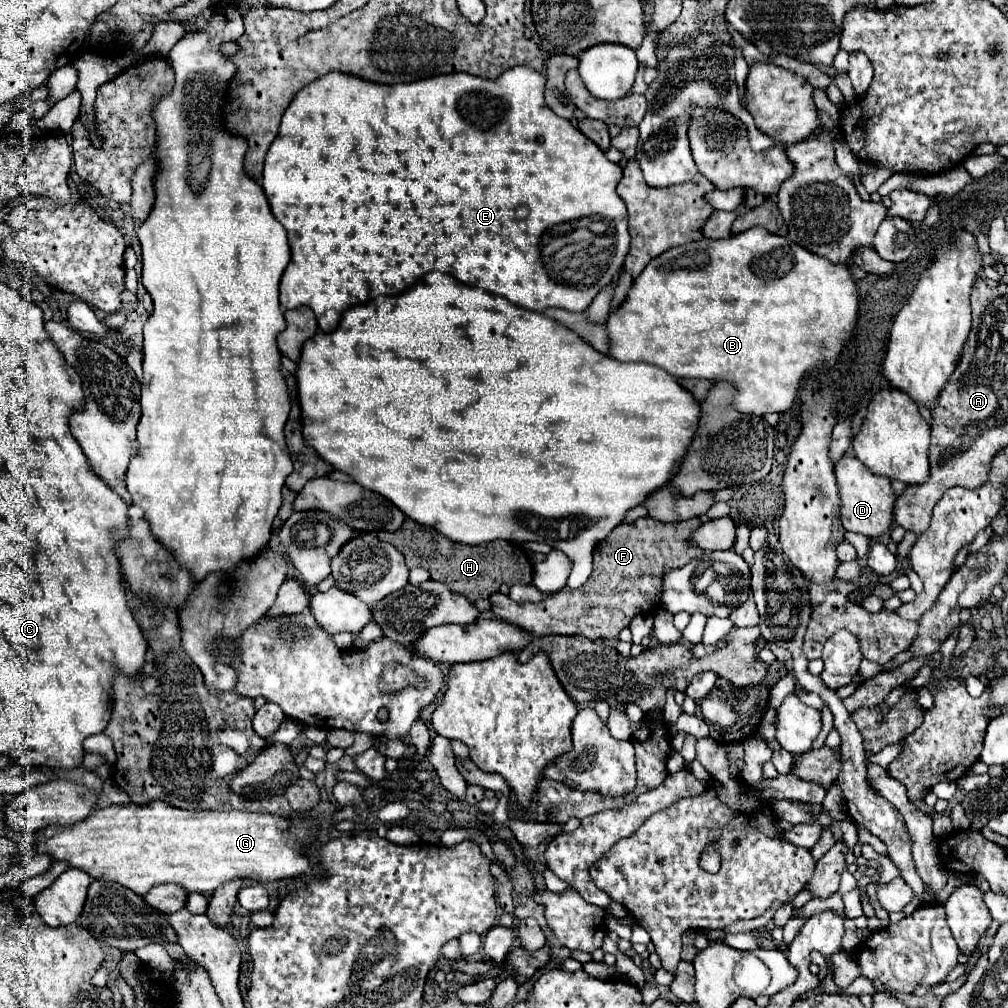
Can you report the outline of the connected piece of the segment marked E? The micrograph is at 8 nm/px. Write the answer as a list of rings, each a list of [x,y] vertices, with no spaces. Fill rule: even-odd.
[[[514,66],[510,70],[506,70],[502,76],[498,76],[496,80],[484,80],[484,78],[478,78],[478,76],[470,76],[470,74],[446,74],[446,76],[434,76],[434,78],[426,78],[426,80],[418,80],[418,82],[412,82],[412,84],[398,84],[398,86],[378,86],[376,82],[366,82],[354,74],[338,74],[338,72],[332,72],[332,74],[326,74],[314,82],[310,82],[310,86],[304,86],[296,96],[294,100],[290,102],[290,106],[286,108],[284,116],[282,116],[282,124],[280,124],[280,130],[278,130],[278,136],[276,140],[270,144],[268,148],[268,154],[266,154],[266,162],[264,162],[264,176],[262,176],[262,188],[266,192],[266,198],[270,202],[270,208],[272,208],[272,214],[278,218],[278,222],[286,228],[288,232],[288,242],[290,242],[290,248],[292,248],[292,260],[288,264],[288,268],[284,270],[282,274],[282,280],[280,280],[280,304],[282,308],[298,308],[298,306],[310,306],[316,314],[316,320],[318,320],[318,326],[324,330],[324,332],[332,332],[336,326],[338,326],[338,320],[342,316],[344,310],[348,310],[350,306],[356,306],[356,304],[364,304],[368,302],[370,298],[374,296],[380,296],[380,294],[398,294],[406,288],[410,288],[418,278],[422,278],[422,274],[428,274],[428,272],[446,272],[450,276],[454,276],[456,280],[468,284],[468,286],[474,286],[474,288],[482,288],[490,294],[498,294],[498,296],[504,296],[508,302],[520,306],[520,308],[526,308],[526,310],[534,310],[534,312],[544,312],[546,308],[550,306],[556,306],[556,308],[564,308],[564,310],[570,310],[570,312],[584,312],[590,302],[594,300],[594,296],[598,294],[598,290],[602,286],[606,286],[612,276],[622,268],[624,264],[624,256],[628,252],[628,246],[630,246],[630,236],[628,236],[628,214],[626,214],[626,206],[622,202],[622,198],[616,194],[616,184],[618,180],[622,178],[622,168],[618,164],[612,164],[602,150],[598,150],[598,146],[594,142],[590,142],[578,128],[574,128],[566,118],[560,118],[556,116],[546,104],[544,104],[544,84],[546,84],[546,78],[540,74],[540,72],[534,72],[532,68],[528,66]],[[588,216],[600,216],[604,218],[604,232],[576,232],[576,220],[580,218],[588,218]]]

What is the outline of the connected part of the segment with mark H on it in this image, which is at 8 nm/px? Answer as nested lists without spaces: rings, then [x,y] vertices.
[[[406,518],[404,526],[400,526],[396,532],[380,532],[378,538],[396,546],[404,554],[408,568],[418,568],[418,566],[426,568],[432,580],[448,584],[458,594],[470,598],[470,602],[488,598],[502,584],[514,586],[518,582],[522,584],[532,582],[532,564],[526,552],[520,546],[506,540],[494,540],[494,542],[478,544],[478,546],[454,544],[452,540],[438,534],[434,528],[426,528],[410,518]]]

